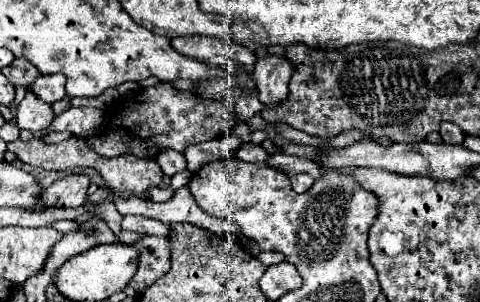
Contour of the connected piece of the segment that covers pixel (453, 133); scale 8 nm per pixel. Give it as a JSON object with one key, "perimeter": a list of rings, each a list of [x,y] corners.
{"perimeter":[[[442,123],[440,125],[440,135],[442,135],[444,143],[448,143],[448,145],[458,145],[458,143],[464,141],[464,133],[454,123]]]}

